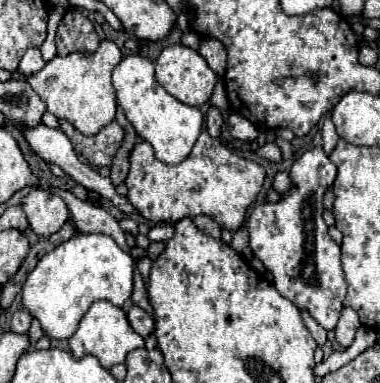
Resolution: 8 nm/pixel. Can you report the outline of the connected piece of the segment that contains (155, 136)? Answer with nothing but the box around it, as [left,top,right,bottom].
[112,56,204,164]

